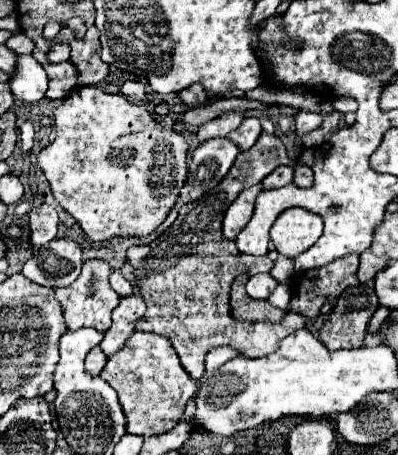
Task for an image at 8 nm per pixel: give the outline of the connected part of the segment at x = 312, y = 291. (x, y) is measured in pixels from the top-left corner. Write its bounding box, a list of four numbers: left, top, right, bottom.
[290,254,358,318]

